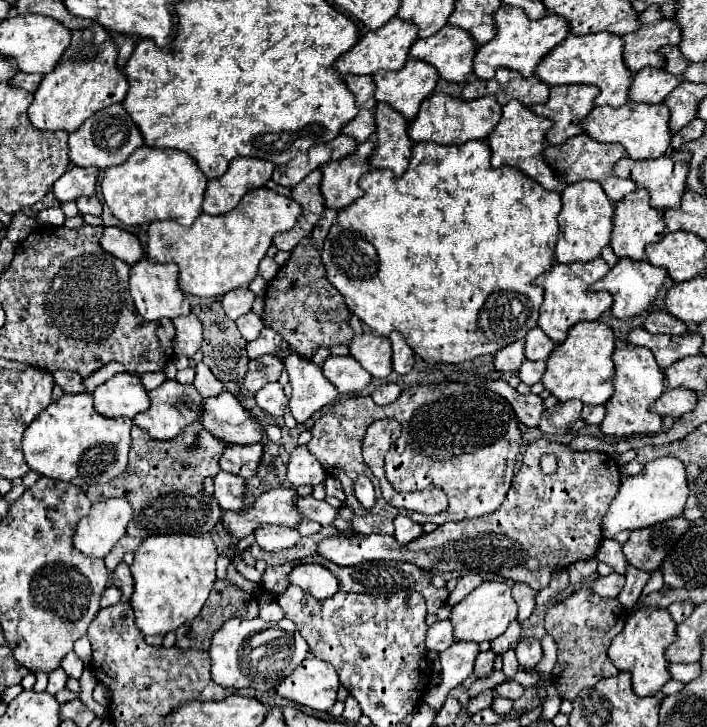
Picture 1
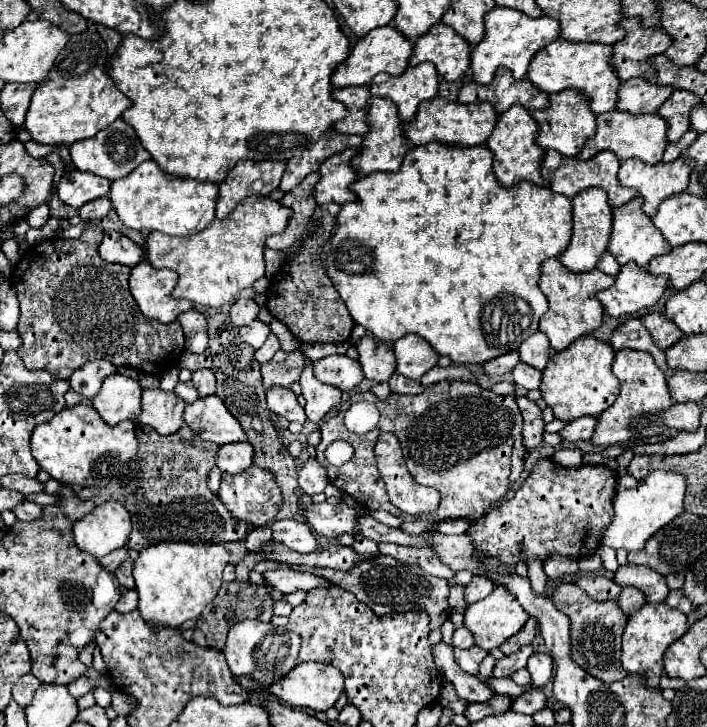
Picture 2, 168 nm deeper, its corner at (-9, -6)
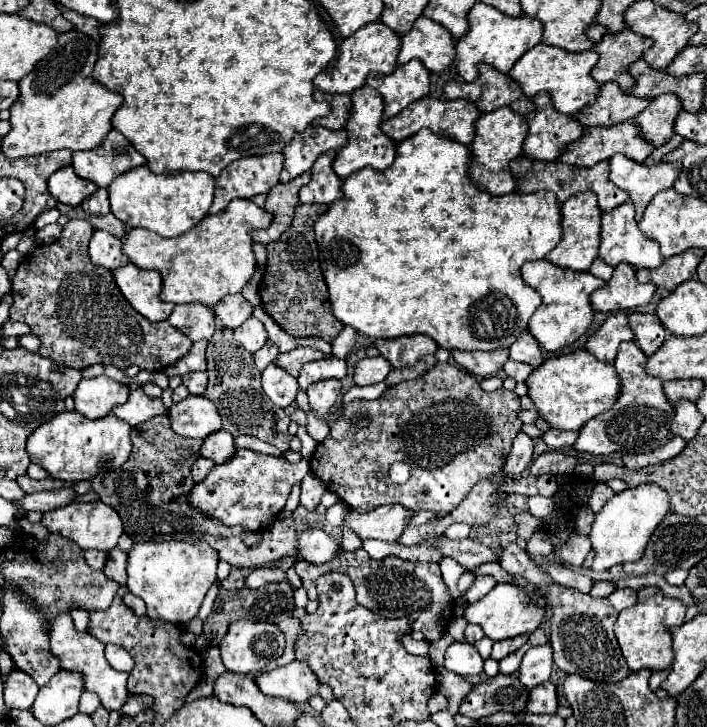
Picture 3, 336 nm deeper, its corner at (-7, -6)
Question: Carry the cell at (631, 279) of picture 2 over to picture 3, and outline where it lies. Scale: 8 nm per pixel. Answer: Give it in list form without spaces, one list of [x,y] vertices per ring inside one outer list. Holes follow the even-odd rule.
[[[629,264],[615,266],[615,272],[605,288],[591,294],[591,304],[597,312],[621,312],[635,310],[651,302],[657,286],[653,282],[641,284],[635,278],[635,268]]]

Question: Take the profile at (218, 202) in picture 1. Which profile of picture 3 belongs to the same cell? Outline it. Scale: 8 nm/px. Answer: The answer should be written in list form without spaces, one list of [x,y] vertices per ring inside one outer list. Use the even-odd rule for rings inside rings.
[[[283,154],[251,156],[231,162],[215,180],[215,200],[209,214],[225,210],[233,198],[253,198],[257,194],[267,194],[275,184],[279,184],[281,170]]]

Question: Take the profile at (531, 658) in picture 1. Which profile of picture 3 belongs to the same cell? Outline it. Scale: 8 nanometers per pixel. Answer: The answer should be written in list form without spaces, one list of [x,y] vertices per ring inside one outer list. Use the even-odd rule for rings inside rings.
[[[545,644],[545,646],[531,648],[523,656],[523,662],[521,662],[521,668],[519,668],[519,674],[521,674],[519,682],[525,688],[535,688],[535,686],[549,680],[551,668],[553,668],[553,650],[551,650],[551,646]]]

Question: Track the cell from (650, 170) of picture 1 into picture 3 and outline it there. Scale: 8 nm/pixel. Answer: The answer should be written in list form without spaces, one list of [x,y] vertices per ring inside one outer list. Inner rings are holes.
[[[615,154],[613,158],[609,158],[609,164],[611,164],[609,178],[613,180],[615,186],[629,192],[635,204],[637,220],[643,218],[643,212],[649,206],[649,202],[655,198],[655,194],[673,188],[675,180],[681,174],[679,164],[659,162],[659,164],[647,166],[647,164],[633,162],[623,154]]]

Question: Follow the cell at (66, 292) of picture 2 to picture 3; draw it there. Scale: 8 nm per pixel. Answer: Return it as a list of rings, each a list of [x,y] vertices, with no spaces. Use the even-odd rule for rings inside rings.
[[[69,220],[57,242],[37,246],[21,260],[13,276],[13,306],[9,318],[29,324],[31,334],[41,338],[37,354],[43,358],[51,358],[59,366],[85,370],[93,364],[113,364],[119,370],[125,370],[127,366],[137,364],[141,370],[149,372],[165,370],[181,356],[185,356],[193,342],[169,322],[153,324],[145,320],[129,302],[125,302],[121,290],[113,280],[111,270],[95,266],[89,260],[89,240],[93,232],[95,230],[87,220]]]

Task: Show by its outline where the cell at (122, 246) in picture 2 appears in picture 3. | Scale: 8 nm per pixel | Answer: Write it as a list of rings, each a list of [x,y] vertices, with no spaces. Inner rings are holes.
[[[95,230],[91,242],[89,242],[89,256],[91,262],[97,266],[105,266],[107,270],[115,270],[119,266],[129,264],[129,258],[123,254],[123,242],[121,238],[105,232]]]

